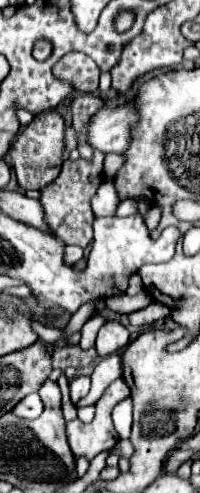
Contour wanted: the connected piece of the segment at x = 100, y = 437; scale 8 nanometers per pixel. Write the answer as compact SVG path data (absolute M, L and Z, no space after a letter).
M118 378L105 389L103 397L97 401L95 419L91 423L81 423L81 421L67 423L67 437L75 459L77 457L93 459L101 451L107 451L117 445L119 437L111 421L111 411L119 401L130 395L131 390L123 378Z

